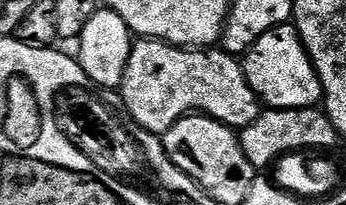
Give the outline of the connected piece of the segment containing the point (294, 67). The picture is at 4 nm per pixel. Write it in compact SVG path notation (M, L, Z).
M287 23L260 35L241 58L242 70L263 106L272 109L313 109L323 100L322 84L293 24Z

